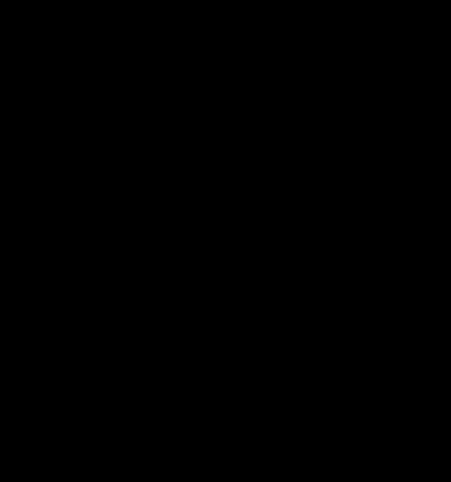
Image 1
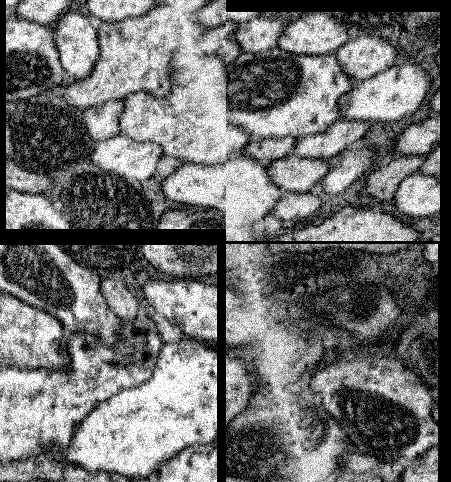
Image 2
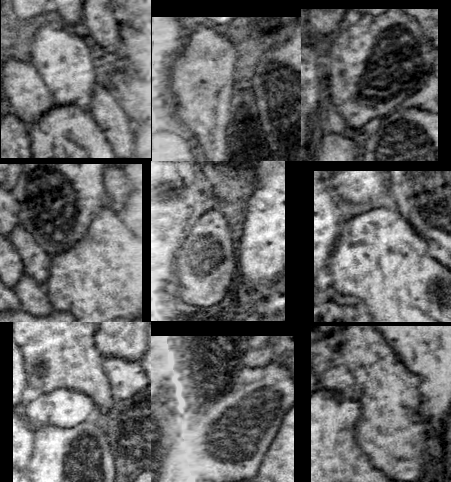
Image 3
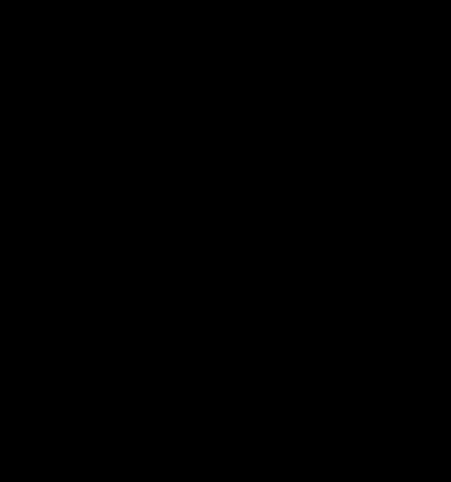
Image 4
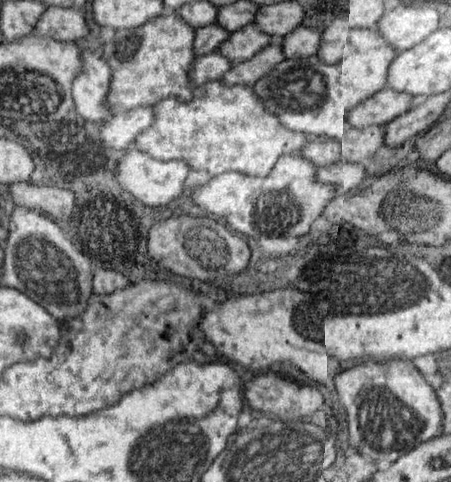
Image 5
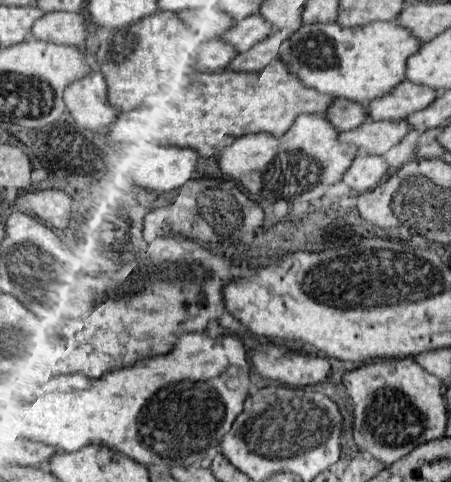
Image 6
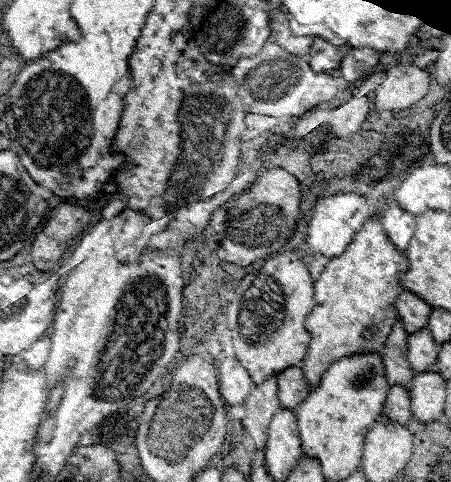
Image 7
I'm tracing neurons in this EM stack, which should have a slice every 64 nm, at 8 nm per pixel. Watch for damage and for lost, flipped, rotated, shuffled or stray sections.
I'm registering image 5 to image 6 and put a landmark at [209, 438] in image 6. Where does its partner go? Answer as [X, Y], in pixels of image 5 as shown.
[198, 473]

